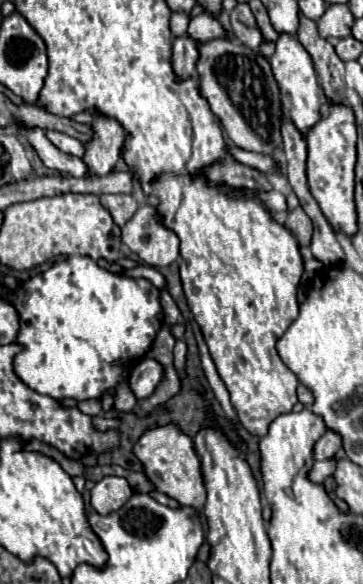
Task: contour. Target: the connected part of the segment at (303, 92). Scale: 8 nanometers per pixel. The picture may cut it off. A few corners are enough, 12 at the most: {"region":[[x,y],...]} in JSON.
{"region":[[294,36],[272,54],[284,110],[306,138],[322,116],[312,60]]}

